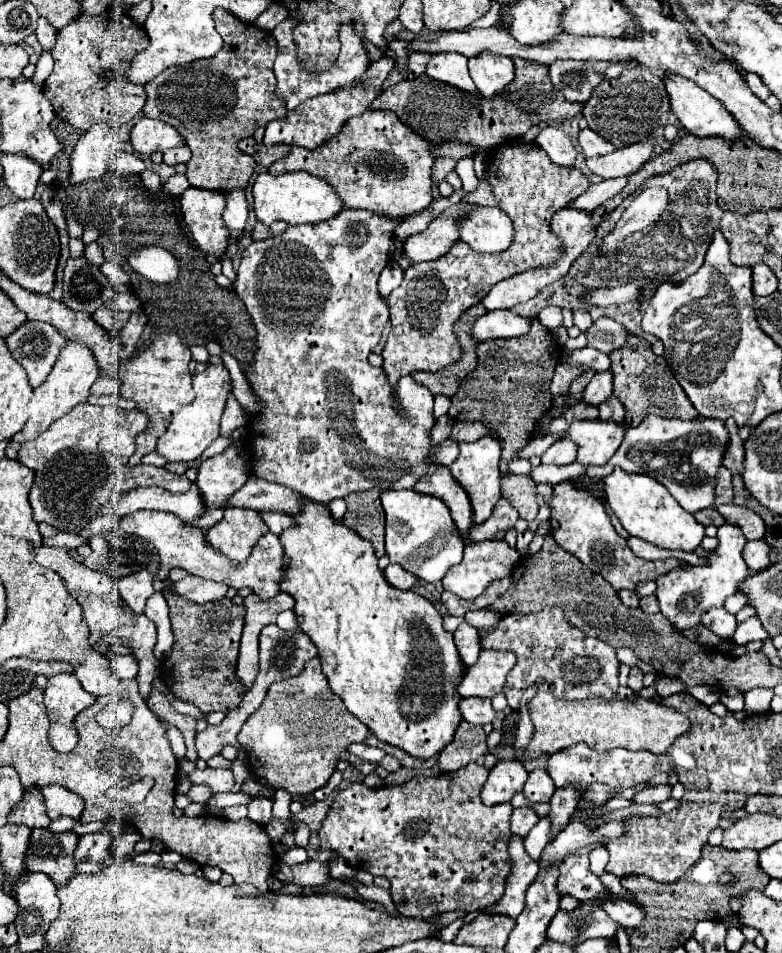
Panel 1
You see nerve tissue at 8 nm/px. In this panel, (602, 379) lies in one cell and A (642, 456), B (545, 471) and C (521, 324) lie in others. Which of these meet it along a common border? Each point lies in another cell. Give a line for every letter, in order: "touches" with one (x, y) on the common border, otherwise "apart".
A: apart
B: apart
C: apart

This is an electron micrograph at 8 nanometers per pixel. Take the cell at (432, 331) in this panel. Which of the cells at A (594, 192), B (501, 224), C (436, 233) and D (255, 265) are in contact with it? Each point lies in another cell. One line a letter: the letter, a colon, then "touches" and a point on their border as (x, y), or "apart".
A: touches (579, 195)
B: touches (500, 250)
C: touches (439, 255)
D: touches (389, 379)

